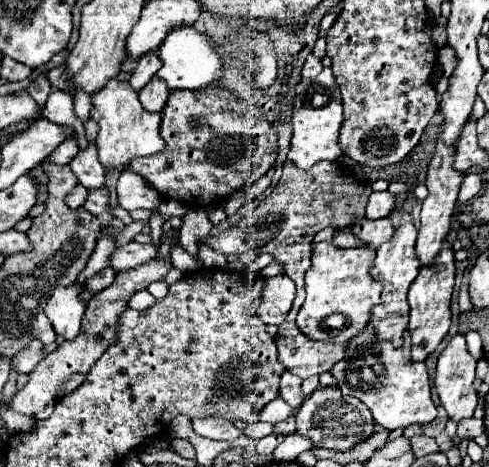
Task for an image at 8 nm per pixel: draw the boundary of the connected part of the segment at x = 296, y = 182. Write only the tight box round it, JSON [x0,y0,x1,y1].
[203,161,371,301]

